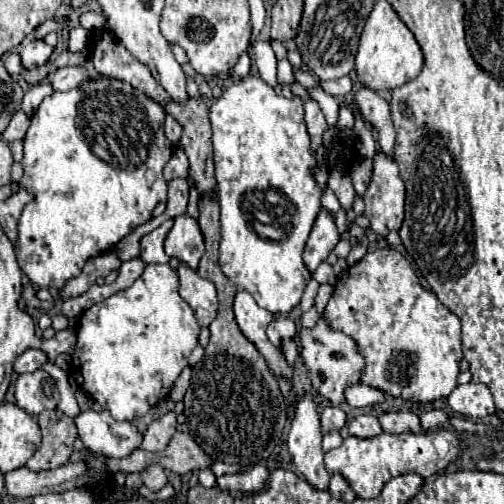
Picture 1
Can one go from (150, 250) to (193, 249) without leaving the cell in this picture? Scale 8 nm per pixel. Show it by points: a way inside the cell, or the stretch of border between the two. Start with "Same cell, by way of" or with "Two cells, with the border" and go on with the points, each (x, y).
Two cells, with the border (170, 257), (165, 252), (164, 243), (167, 234), (169, 234), (171, 228), (173, 227), (174, 220)

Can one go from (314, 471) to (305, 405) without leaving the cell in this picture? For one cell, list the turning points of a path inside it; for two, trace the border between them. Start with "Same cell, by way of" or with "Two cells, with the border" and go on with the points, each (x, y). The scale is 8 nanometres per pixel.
Same cell, by way of (310, 454)

